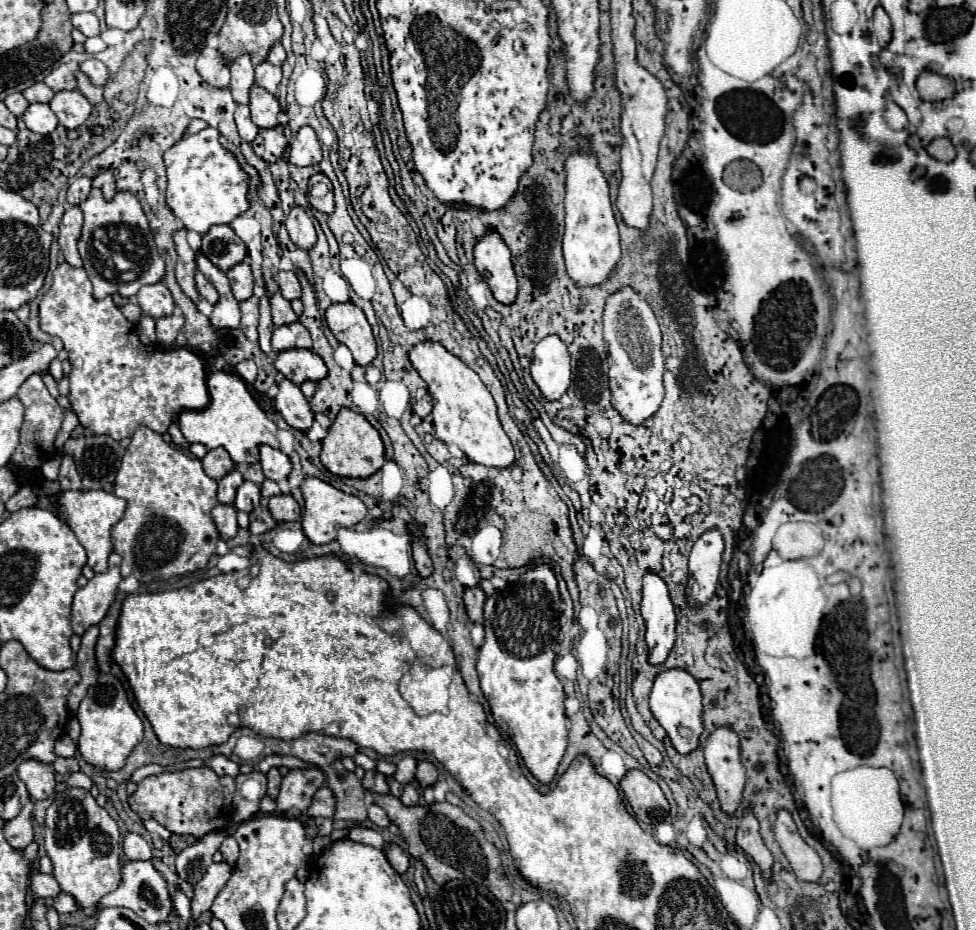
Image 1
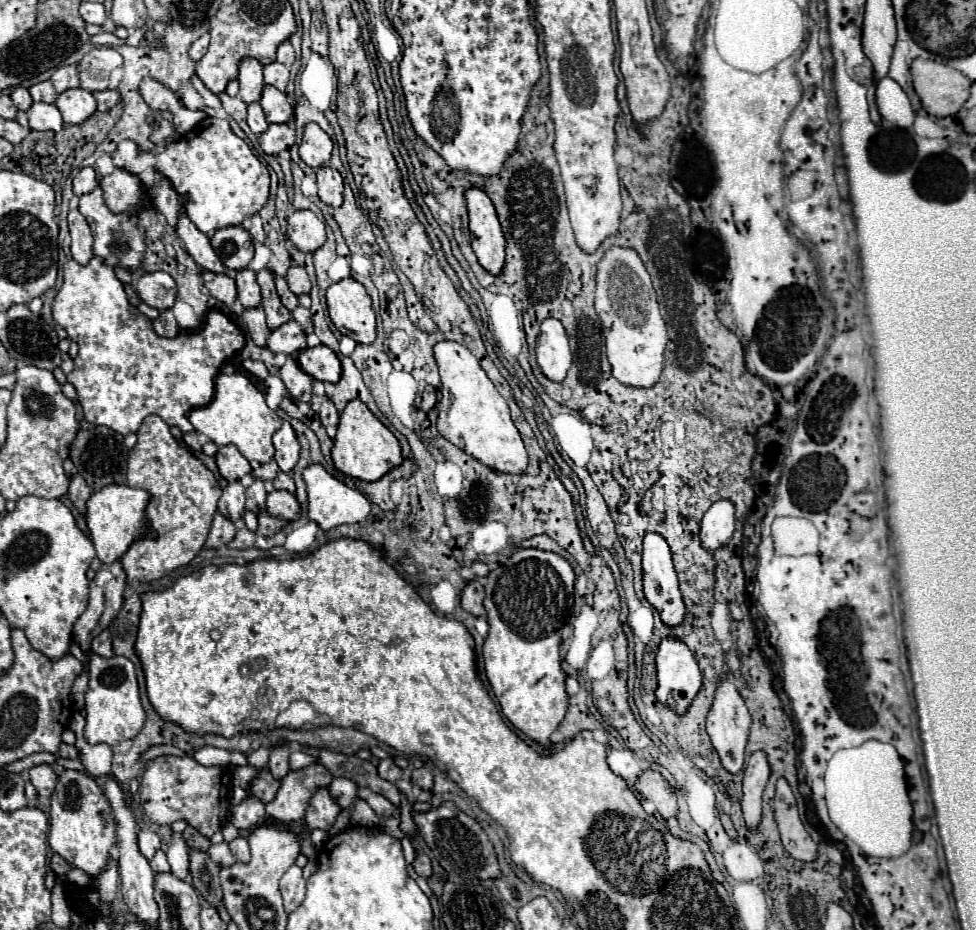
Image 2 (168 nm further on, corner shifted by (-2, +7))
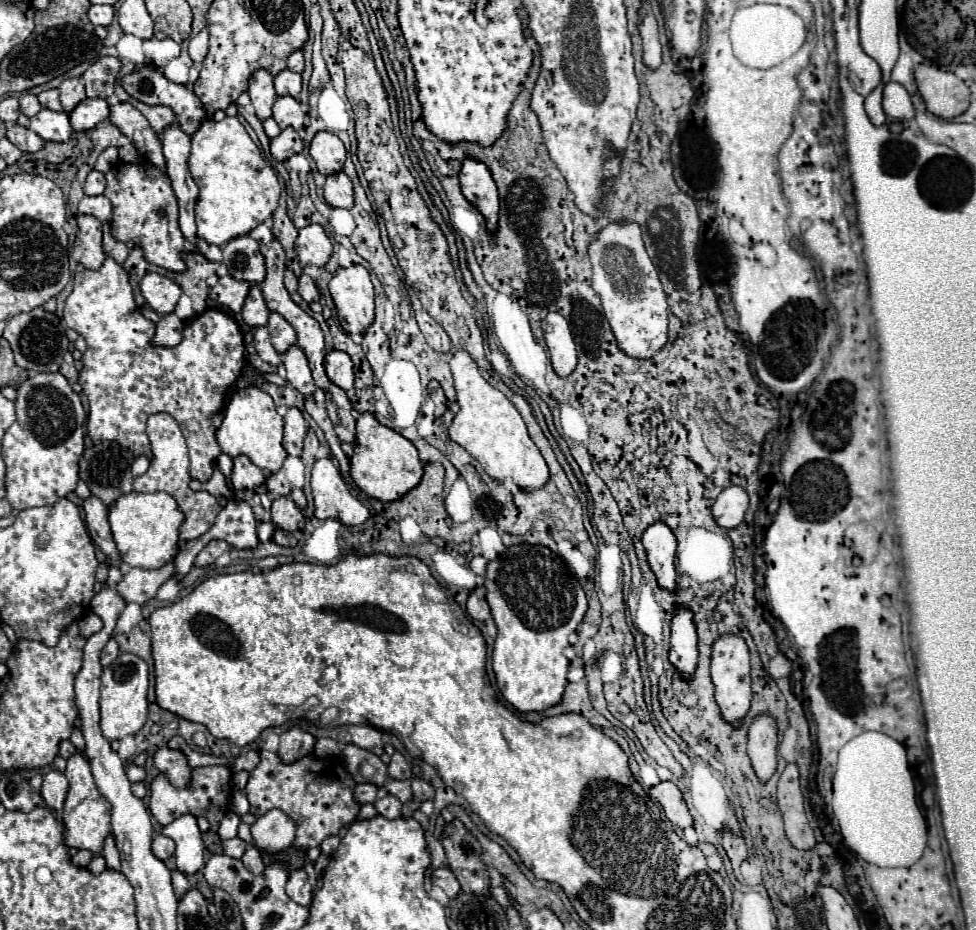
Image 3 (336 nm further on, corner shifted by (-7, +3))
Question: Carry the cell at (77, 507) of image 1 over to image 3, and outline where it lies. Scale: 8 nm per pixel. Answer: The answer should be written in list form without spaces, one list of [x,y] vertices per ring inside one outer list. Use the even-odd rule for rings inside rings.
[[[131,492],[121,496],[117,504],[109,508],[109,524],[125,564],[139,568],[161,568],[171,562],[179,550],[179,526],[183,524],[183,512],[179,512],[177,502],[167,492]]]

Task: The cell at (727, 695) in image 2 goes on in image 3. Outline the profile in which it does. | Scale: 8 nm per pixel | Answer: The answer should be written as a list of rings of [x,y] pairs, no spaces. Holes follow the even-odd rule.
[[[723,634],[713,642],[711,650],[711,680],[715,684],[715,700],[721,714],[733,726],[739,726],[751,704],[751,678],[749,678],[749,648],[737,634]]]

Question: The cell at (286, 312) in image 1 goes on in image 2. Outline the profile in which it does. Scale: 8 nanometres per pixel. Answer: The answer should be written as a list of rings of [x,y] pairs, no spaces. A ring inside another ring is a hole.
[[[276,278],[276,290],[278,290],[278,296],[280,296],[282,304],[292,312],[298,306],[298,296],[288,290],[288,284],[286,284],[284,278]]]

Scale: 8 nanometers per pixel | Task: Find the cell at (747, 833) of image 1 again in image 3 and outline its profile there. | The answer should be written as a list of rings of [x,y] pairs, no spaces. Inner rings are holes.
[[[763,712],[749,724],[747,754],[759,780],[767,782],[777,766],[777,722],[771,714]]]

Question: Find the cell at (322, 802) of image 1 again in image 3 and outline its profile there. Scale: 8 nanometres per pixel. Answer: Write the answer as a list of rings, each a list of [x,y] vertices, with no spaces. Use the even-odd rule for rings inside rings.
[[[359,784],[357,788],[355,788],[355,798],[357,798],[357,802],[361,802],[361,804],[373,804],[375,800],[377,800],[377,792],[379,792],[379,788],[377,786],[371,786],[371,784]]]

